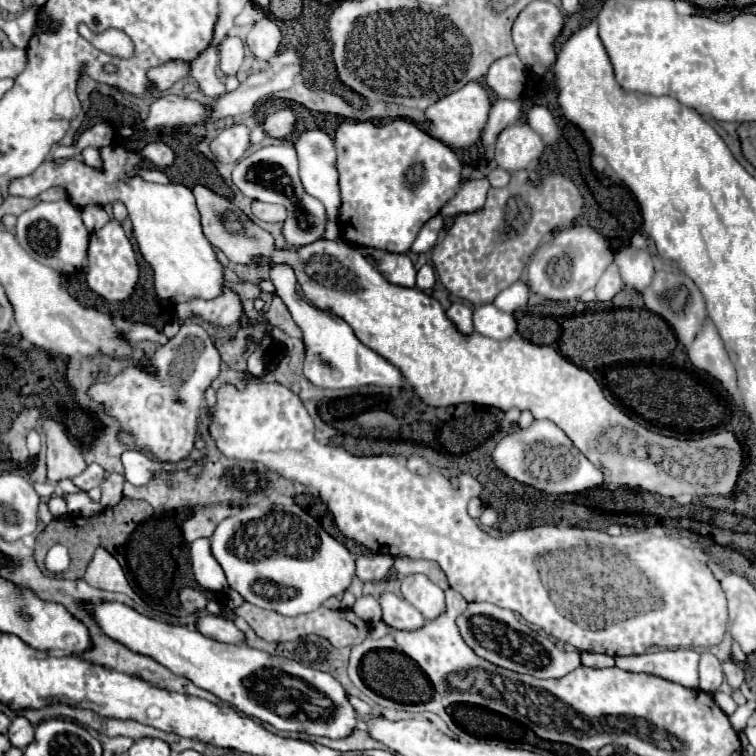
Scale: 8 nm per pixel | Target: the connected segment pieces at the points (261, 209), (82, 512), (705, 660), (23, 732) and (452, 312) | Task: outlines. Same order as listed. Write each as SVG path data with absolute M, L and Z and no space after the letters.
M254 201L252 203L252 213L268 223L282 223L286 219L286 207L284 205L272 205L272 203L262 203Z
M76 493L76 495L64 495L68 503L68 513L78 517L96 517L104 513L102 503L96 503L88 497L88 493Z
M704 651L698 669L700 669L700 689L708 693L716 693L724 681L724 673L718 657L714 657L710 651Z
M18 715L18 717L12 721L10 729L8 729L8 739L10 739L10 743L12 743L14 747L24 749L24 747L26 747L28 743L32 743L32 739L34 739L34 727L30 725L30 721L28 721L26 717Z
M452 303L450 309L448 309L448 317L460 327L460 331L468 333L468 331L474 331L472 327L472 309L464 303Z

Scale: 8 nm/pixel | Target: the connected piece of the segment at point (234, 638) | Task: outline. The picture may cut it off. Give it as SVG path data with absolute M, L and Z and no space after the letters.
M200 615L196 621L196 629L210 639L222 641L222 643L242 643L244 635L240 635L240 631L234 627L232 621L218 617L218 615Z

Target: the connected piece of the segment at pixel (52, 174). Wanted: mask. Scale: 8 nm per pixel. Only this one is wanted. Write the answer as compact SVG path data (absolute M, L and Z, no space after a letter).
M148 143L142 151L126 151L120 145L108 145L100 149L100 157L100 169L88 167L78 159L66 159L60 165L46 159L32 175L12 179L8 193L26 199L36 199L48 187L60 185L66 189L68 199L76 209L84 209L88 205L106 207L114 205L114 201L122 201L134 225L138 249L154 269L154 287L162 299L188 301L192 297L214 299L216 295L220 295L220 287L224 283L222 265L216 261L214 249L208 243L208 239L204 239L192 191L184 185L176 187L172 183L148 183L142 177L130 173L144 159L148 159L154 165L172 165L174 151L164 143Z

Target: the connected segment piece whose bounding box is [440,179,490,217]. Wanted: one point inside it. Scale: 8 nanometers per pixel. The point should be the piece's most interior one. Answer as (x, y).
(472, 196)

